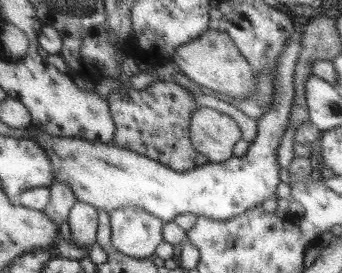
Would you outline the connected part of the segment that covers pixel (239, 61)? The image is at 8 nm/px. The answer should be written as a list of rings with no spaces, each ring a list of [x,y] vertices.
[[[206,30],[196,39],[176,47],[173,62],[180,67],[180,72],[196,82],[199,86],[208,87],[221,94],[244,98],[251,94],[251,87],[257,85],[252,66],[239,52],[238,44],[225,31]]]

